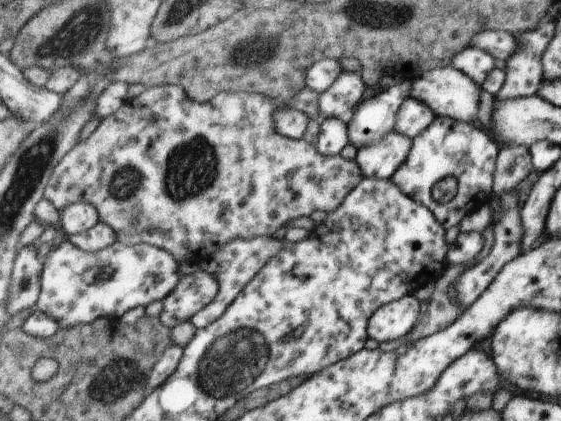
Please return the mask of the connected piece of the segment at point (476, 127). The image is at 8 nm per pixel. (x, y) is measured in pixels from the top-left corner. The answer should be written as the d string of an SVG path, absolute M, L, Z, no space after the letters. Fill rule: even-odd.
M437 116L423 133L412 137L411 140L412 145L407 157L390 179L405 195L423 204L445 230L455 227L461 218L468 217L472 211L493 203L496 159L503 143L498 142L485 126L480 125L478 121L463 123ZM449 176L457 179L457 194L447 203L435 201L431 191L440 179L447 179Z

